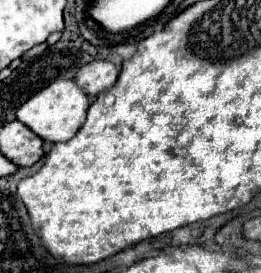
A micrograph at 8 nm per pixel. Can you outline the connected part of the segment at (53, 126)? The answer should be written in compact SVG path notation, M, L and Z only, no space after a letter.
M56 80L48 84L44 90L36 92L28 102L24 102L18 108L16 118L22 124L26 124L32 132L36 132L40 138L44 138L46 142L66 142L86 122L88 106L90 106L88 96L80 90L80 86L76 86L74 80Z

